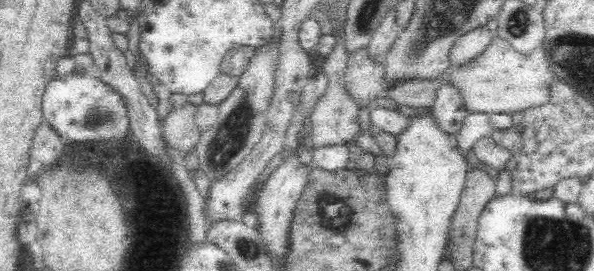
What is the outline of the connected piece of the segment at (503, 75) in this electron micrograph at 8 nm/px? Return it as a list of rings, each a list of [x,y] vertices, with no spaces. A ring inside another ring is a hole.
[[[494,34],[488,48],[464,65],[449,65],[444,80],[456,88],[470,113],[517,113],[537,107],[549,101],[548,83],[554,79],[554,71],[546,61],[544,47],[536,47],[532,53],[518,53],[508,40]]]

